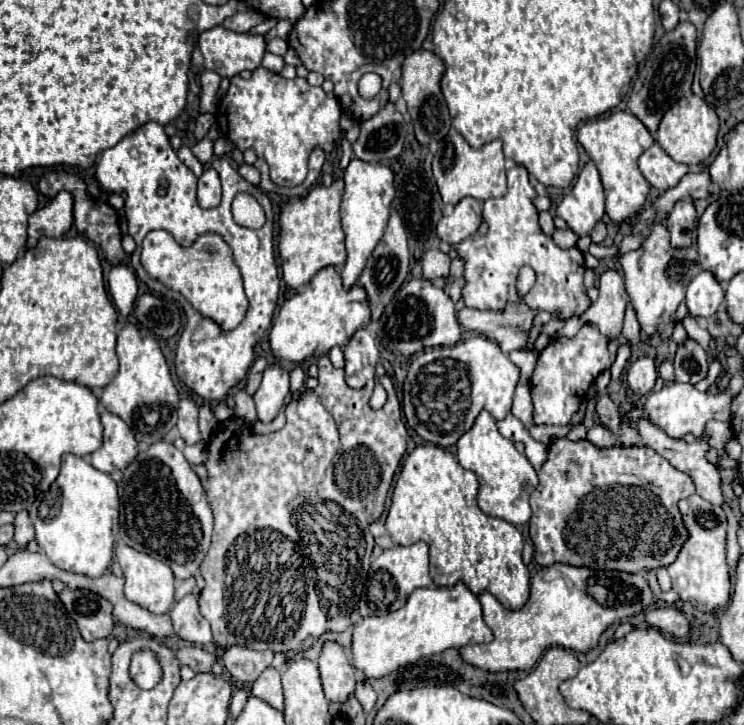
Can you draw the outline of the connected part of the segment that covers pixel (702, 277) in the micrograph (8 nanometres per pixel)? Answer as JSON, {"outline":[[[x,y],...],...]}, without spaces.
{"outline":[[[701,271],[687,287],[685,295],[689,313],[693,317],[711,317],[725,301],[725,291],[717,277],[709,271]]]}

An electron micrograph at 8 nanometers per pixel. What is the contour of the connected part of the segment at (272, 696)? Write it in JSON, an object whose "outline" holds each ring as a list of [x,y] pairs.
{"outline":[[[267,667],[257,681],[251,685],[251,695],[263,699],[275,709],[283,709],[283,691],[281,691],[281,675],[277,669]]]}

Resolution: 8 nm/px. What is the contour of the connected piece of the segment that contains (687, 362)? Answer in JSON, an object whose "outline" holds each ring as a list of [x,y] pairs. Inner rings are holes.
{"outline":[[[685,339],[683,343],[677,345],[673,367],[675,367],[675,381],[695,385],[707,375],[709,363],[705,349],[695,339]]]}

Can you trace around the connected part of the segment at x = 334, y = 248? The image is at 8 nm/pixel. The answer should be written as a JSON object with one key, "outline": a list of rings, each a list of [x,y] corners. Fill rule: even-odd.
{"outline":[[[335,179],[331,187],[317,185],[307,195],[293,203],[287,203],[281,211],[281,237],[279,255],[283,279],[289,287],[299,289],[309,283],[321,267],[343,265],[345,263],[345,233],[341,229],[339,205],[341,205],[343,179]]]}

